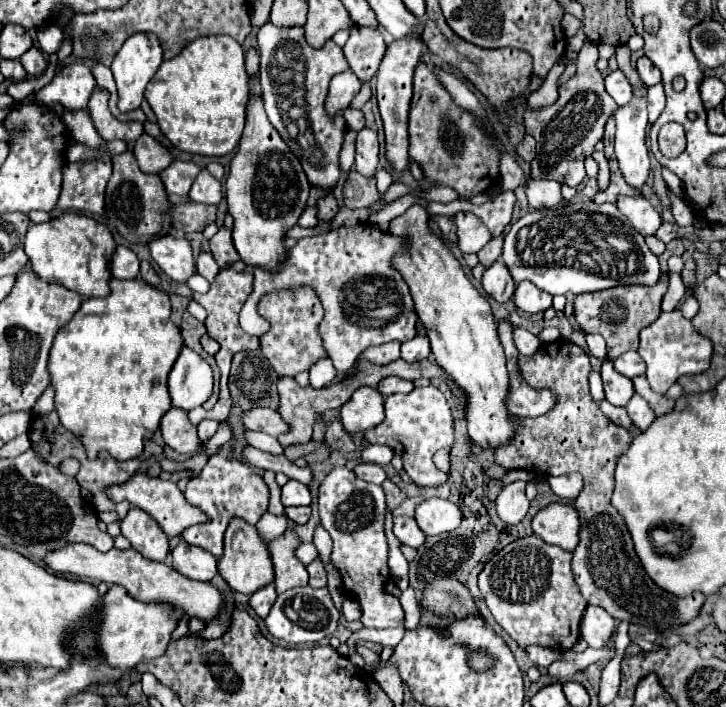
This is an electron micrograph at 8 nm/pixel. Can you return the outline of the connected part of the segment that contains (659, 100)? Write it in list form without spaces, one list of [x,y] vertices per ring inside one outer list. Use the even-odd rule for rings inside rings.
[[[656,84],[656,86],[648,88],[648,114],[650,114],[650,122],[658,120],[658,116],[664,110],[664,106],[666,106],[666,96],[664,96],[662,84]]]

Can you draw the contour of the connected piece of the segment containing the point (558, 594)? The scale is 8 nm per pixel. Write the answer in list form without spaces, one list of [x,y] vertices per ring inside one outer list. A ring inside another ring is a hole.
[[[532,534],[498,550],[478,574],[478,588],[494,620],[518,642],[520,648],[538,644],[564,652],[580,638],[580,620],[588,604],[574,582],[570,560],[572,552],[550,546]]]

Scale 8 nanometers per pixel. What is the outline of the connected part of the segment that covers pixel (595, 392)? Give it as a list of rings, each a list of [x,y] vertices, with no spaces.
[[[590,372],[590,394],[596,402],[604,400],[604,390],[602,390],[602,380],[600,380],[600,372]]]

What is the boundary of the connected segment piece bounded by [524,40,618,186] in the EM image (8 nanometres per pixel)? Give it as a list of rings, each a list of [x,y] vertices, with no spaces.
[[[590,40],[584,42],[578,54],[576,74],[558,86],[558,100],[552,106],[524,110],[524,126],[530,136],[536,138],[536,156],[532,164],[532,178],[552,178],[562,184],[580,184],[586,176],[584,160],[594,152],[598,140],[602,140],[608,118],[618,108],[616,102],[604,90],[604,76],[596,70],[598,46]]]

